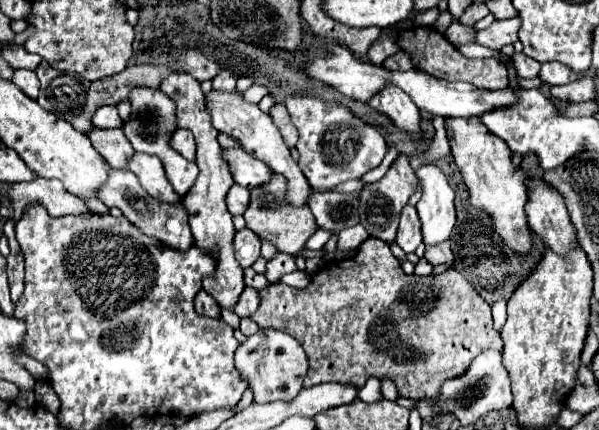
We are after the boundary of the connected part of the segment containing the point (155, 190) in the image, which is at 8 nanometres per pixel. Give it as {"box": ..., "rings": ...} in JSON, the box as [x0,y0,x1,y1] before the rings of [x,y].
{"box":[127,152,181,204],"rings":[[[137,152],[127,168],[139,178],[141,186],[157,200],[161,202],[167,202],[167,204],[179,204],[181,198],[177,196],[177,192],[173,192],[173,186],[169,184],[167,176],[165,176],[165,170],[163,170],[163,164],[157,156],[149,156],[149,154],[141,154]]]}

